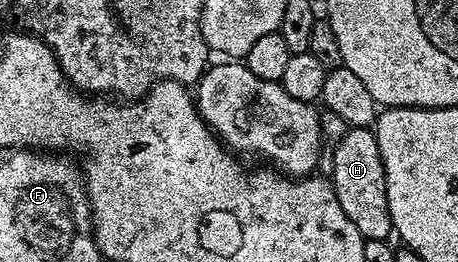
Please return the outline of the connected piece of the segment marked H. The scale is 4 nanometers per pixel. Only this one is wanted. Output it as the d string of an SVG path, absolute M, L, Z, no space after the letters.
M352 127L342 135L340 141L331 148L332 170L330 180L332 190L346 211L346 219L358 227L365 241L388 241L393 236L392 216L388 202L386 171L382 163L382 151L378 151L378 139L368 127Z

